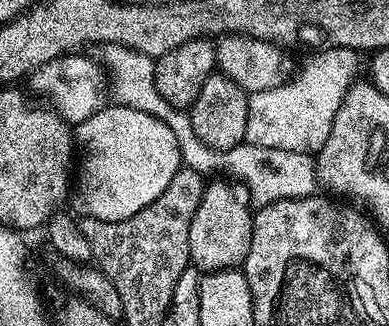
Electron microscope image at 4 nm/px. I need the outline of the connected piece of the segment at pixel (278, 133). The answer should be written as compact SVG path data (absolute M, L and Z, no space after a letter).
M329 45L328 50L312 54L300 66L300 75L293 82L281 81L268 90L248 96L248 115L246 116L246 141L262 148L286 148L290 152L307 154L320 149L320 145L330 136L334 116L344 99L345 92L355 81L356 69L360 66L361 55L348 46Z

